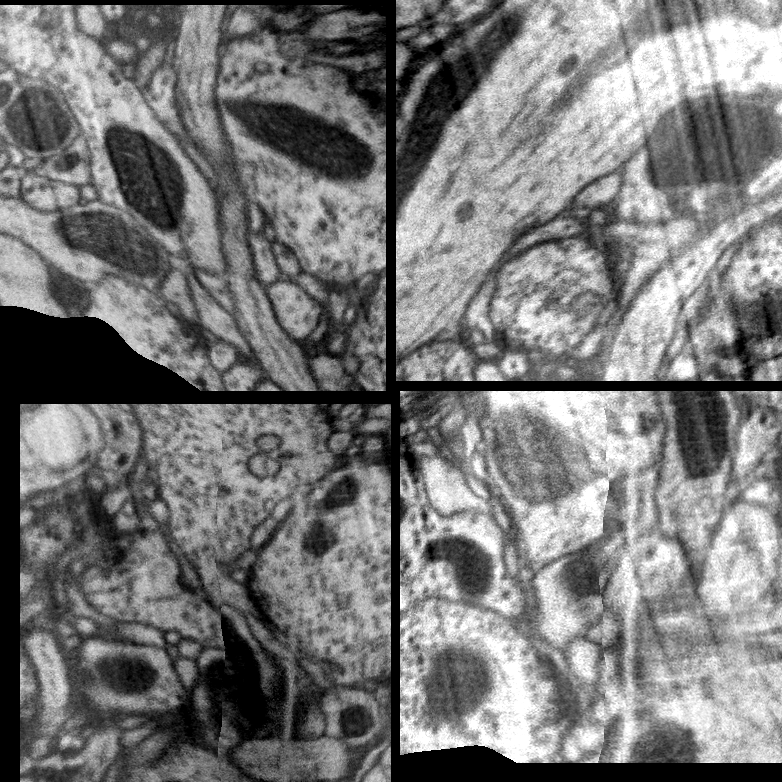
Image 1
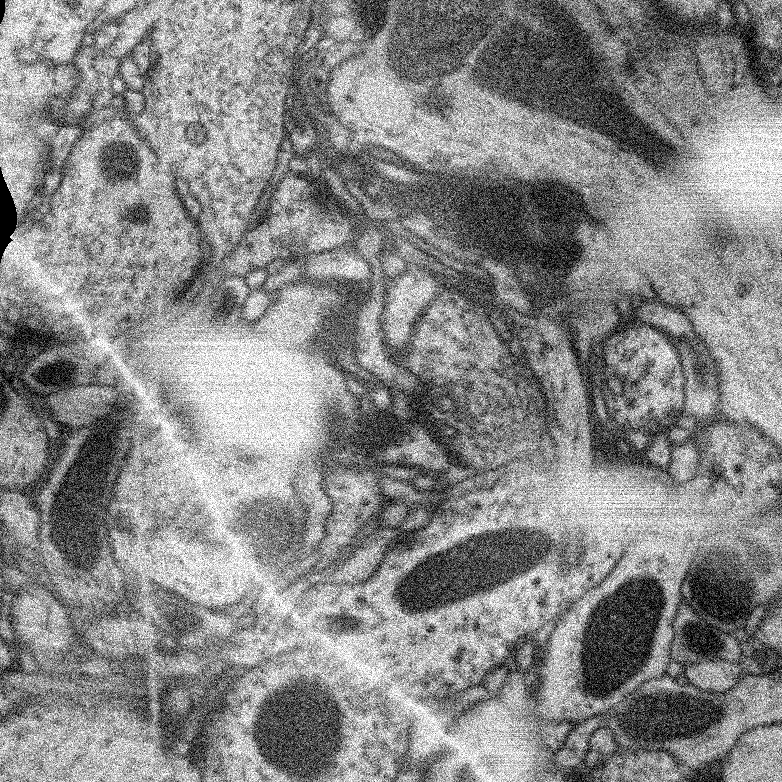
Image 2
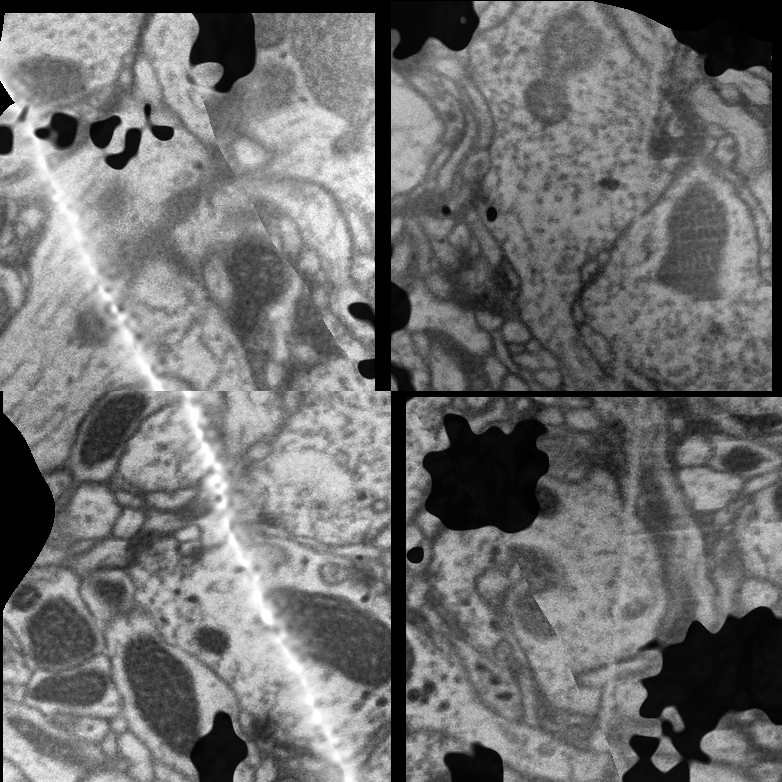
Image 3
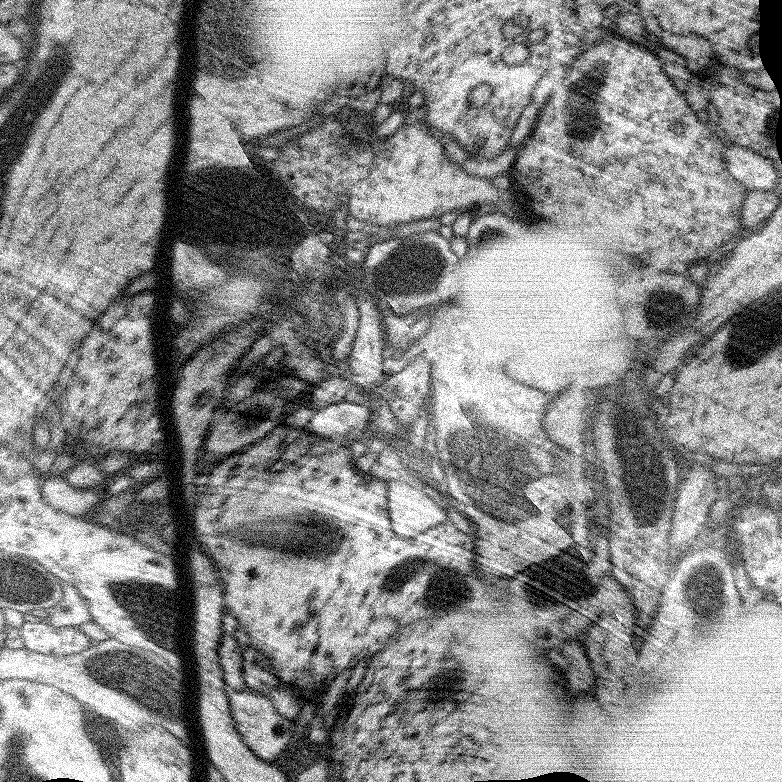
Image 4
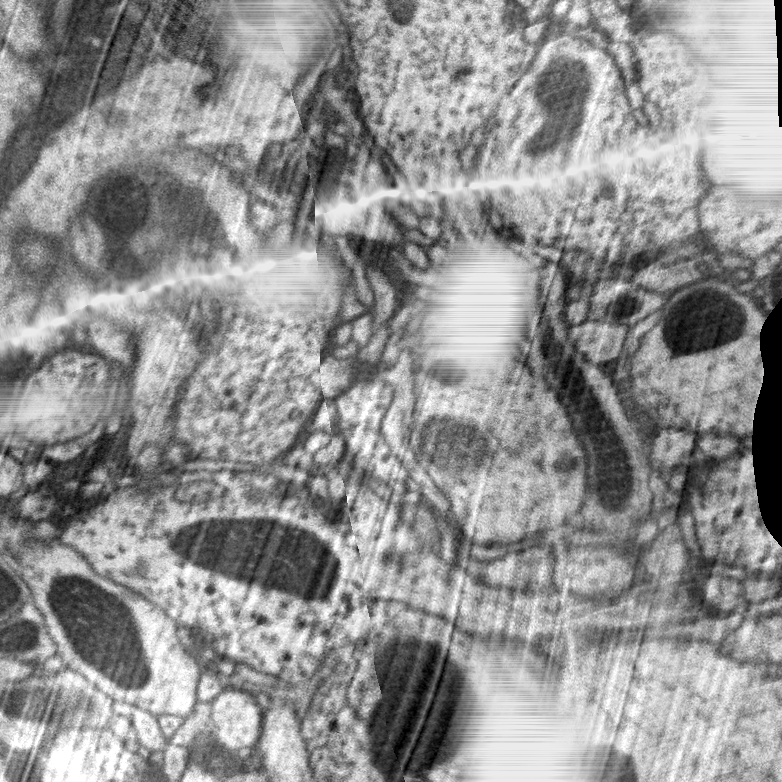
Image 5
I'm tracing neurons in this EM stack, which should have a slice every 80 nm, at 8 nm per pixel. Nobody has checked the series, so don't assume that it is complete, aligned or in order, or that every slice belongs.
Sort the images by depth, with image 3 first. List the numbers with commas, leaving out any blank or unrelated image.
3, 5, 2, 1, 4

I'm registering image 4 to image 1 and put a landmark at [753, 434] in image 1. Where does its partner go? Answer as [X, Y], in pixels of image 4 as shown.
[694, 485]

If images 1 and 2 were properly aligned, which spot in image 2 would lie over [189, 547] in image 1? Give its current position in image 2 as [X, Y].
[256, 181]

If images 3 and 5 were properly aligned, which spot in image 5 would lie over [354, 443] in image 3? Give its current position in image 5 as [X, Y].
[264, 360]

